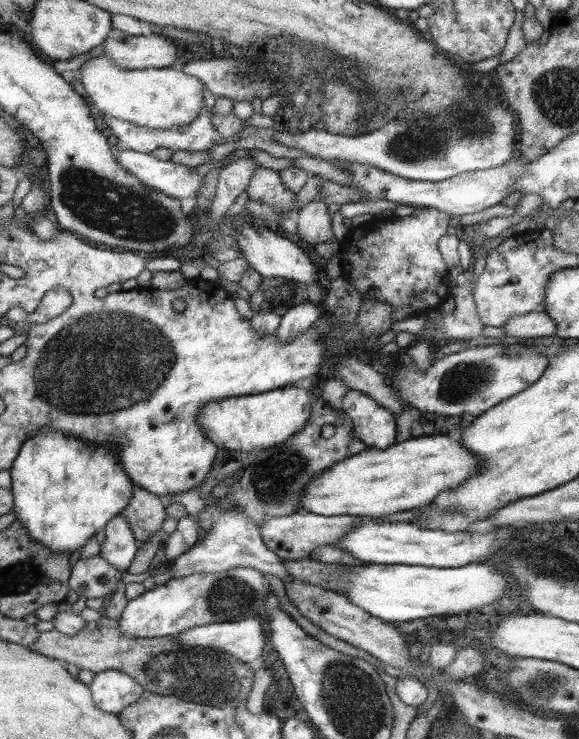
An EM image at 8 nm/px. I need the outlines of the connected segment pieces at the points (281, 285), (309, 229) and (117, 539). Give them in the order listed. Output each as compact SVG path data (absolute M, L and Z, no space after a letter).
M276 277L263 279L248 302L254 314L259 311L274 312L280 318L297 303L303 303L304 297L308 298L306 286L301 287L292 281Z
M309 200L294 216L297 223L297 235L309 242L310 247L319 242L335 239L331 230L327 204L323 200Z
M119 514L107 522L102 530L104 540L100 544L101 558L107 560L118 573L126 571L138 545L131 534L131 528L127 526L127 520Z

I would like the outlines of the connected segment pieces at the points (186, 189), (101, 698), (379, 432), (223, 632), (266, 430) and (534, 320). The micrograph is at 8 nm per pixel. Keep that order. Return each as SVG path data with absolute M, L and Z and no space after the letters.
M121 148L117 150L115 156L118 158L118 164L133 173L148 188L156 188L165 196L180 200L181 198L195 198L198 194L204 177L199 176L193 168L181 164L176 164L170 160L159 160L147 153L140 153Z
M115 670L94 673L88 688L93 703L103 712L115 715L135 702L144 691L130 676Z
M347 391L339 409L350 417L355 437L367 448L385 449L395 444L396 424L393 413L361 391Z
M249 617L226 623L209 623L191 627L179 632L175 638L181 644L201 648L215 648L216 651L231 652L231 656L251 662L259 658L265 645L261 617Z
M291 386L262 394L223 398L219 402L206 404L198 411L199 427L212 444L237 450L243 455L251 450L272 448L300 432L310 418L311 396L314 393L309 389Z
M540 310L513 316L502 328L505 336L515 336L515 338L543 338L543 336L554 336L556 332L555 322Z

